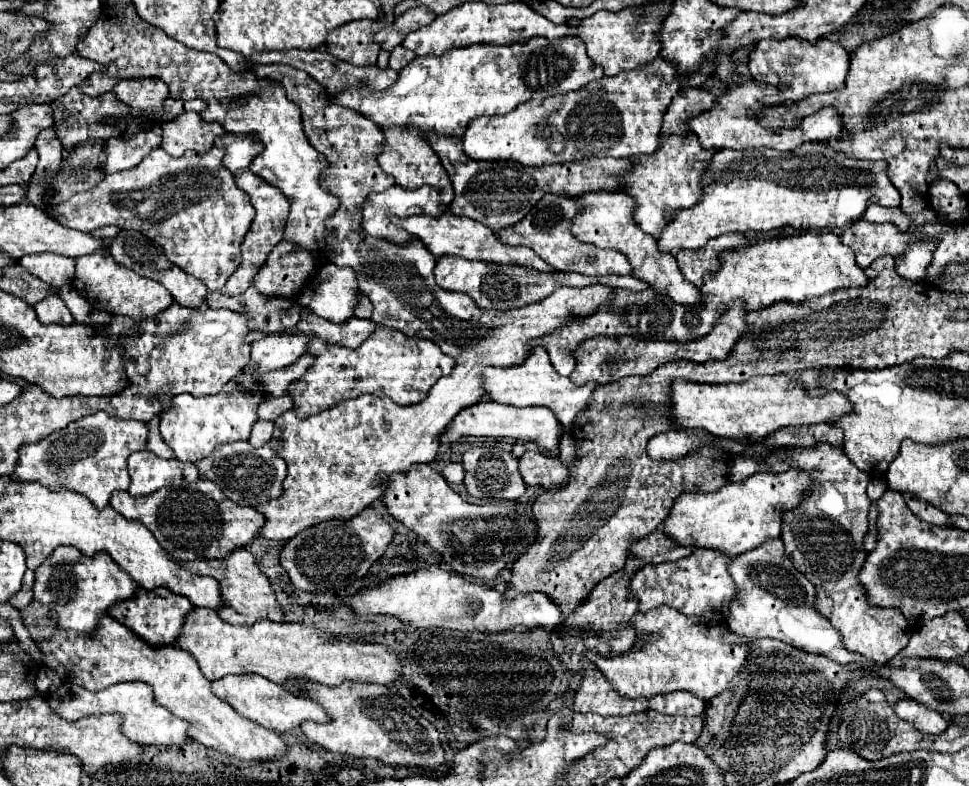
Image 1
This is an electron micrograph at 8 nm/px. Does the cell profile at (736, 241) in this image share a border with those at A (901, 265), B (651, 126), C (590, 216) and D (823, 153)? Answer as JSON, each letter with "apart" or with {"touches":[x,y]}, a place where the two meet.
{"A":"apart","B":"apart","C":{"touches":[682,273]},"D":{"touches":[709,240]}}

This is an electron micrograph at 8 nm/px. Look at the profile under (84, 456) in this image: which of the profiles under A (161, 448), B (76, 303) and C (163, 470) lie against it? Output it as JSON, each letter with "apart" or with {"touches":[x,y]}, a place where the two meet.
{"A":{"touches":[147,436]},"B":"apart","C":{"touches":[127,466]}}

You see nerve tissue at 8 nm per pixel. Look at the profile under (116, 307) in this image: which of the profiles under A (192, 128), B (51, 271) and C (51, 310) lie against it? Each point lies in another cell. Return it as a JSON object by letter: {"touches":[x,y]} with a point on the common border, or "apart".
{"A":"apart","B":{"touches":[74,271]},"C":"apart"}

